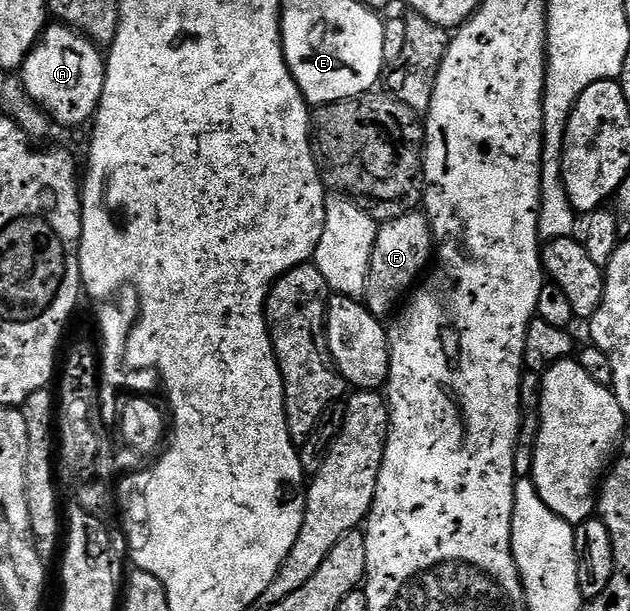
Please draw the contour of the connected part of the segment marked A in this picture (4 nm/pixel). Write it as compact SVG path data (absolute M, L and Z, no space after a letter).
M52 23L41 33L36 46L26 55L18 70L20 84L38 108L53 122L66 128L87 126L95 118L104 90L106 57L93 41L63 23Z

